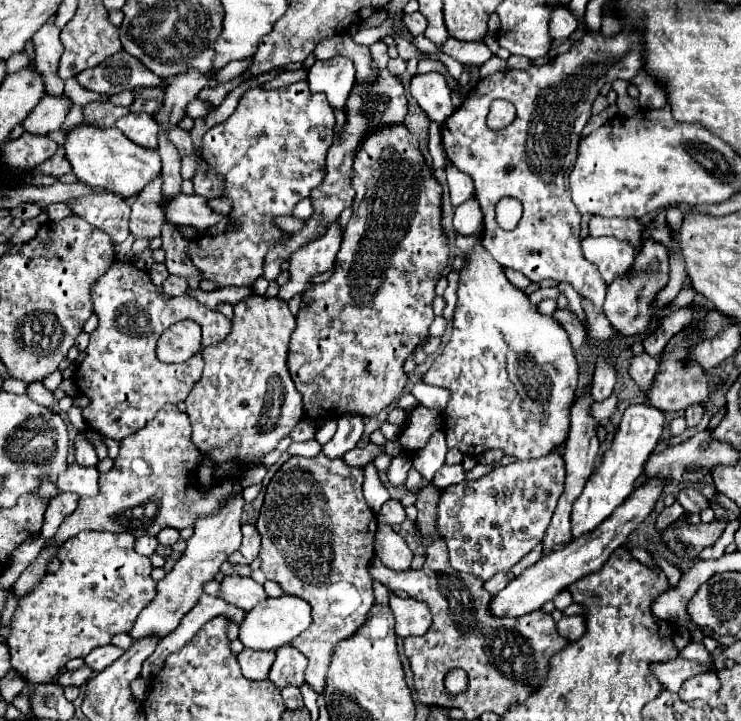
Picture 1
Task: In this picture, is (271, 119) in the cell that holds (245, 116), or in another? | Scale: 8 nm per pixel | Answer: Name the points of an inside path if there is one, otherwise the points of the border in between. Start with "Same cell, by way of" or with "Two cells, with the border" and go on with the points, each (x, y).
Same cell, by way of (258, 118)

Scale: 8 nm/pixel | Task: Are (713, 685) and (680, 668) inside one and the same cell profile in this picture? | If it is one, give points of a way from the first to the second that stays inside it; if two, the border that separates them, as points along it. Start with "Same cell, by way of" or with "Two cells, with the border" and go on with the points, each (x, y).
Two cells, with the border (679, 693), (680, 688), (684, 685), (684, 682), (686, 682), (686, 680), (689, 680), (694, 676), (705, 674), (715, 670)

